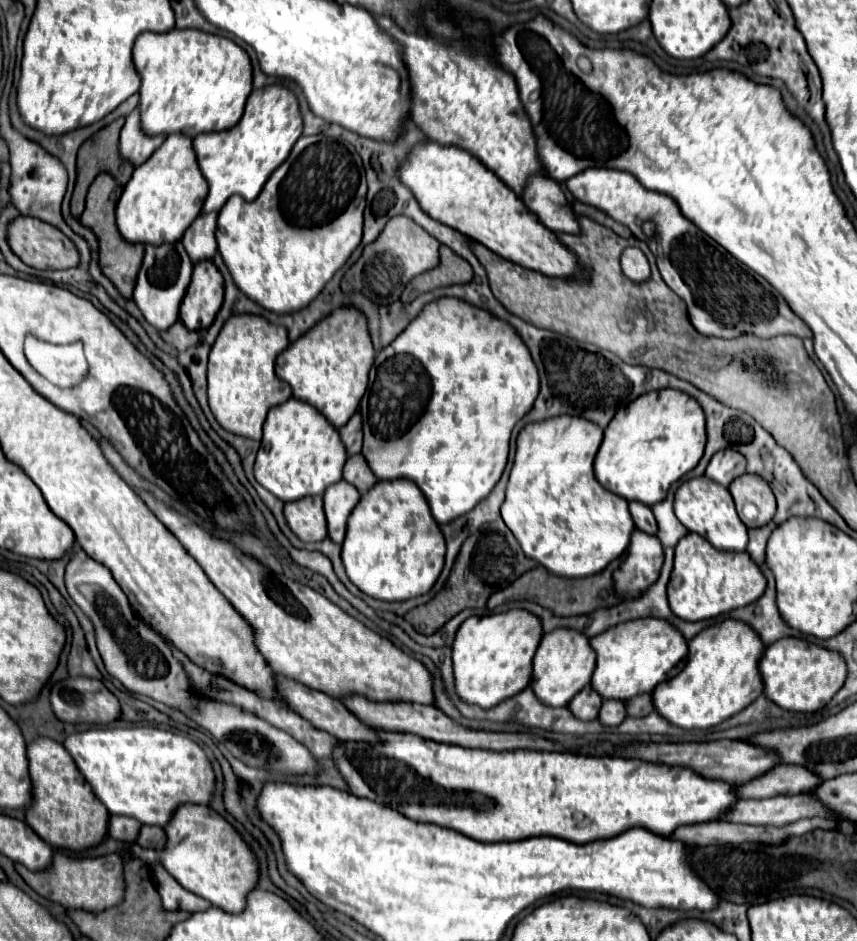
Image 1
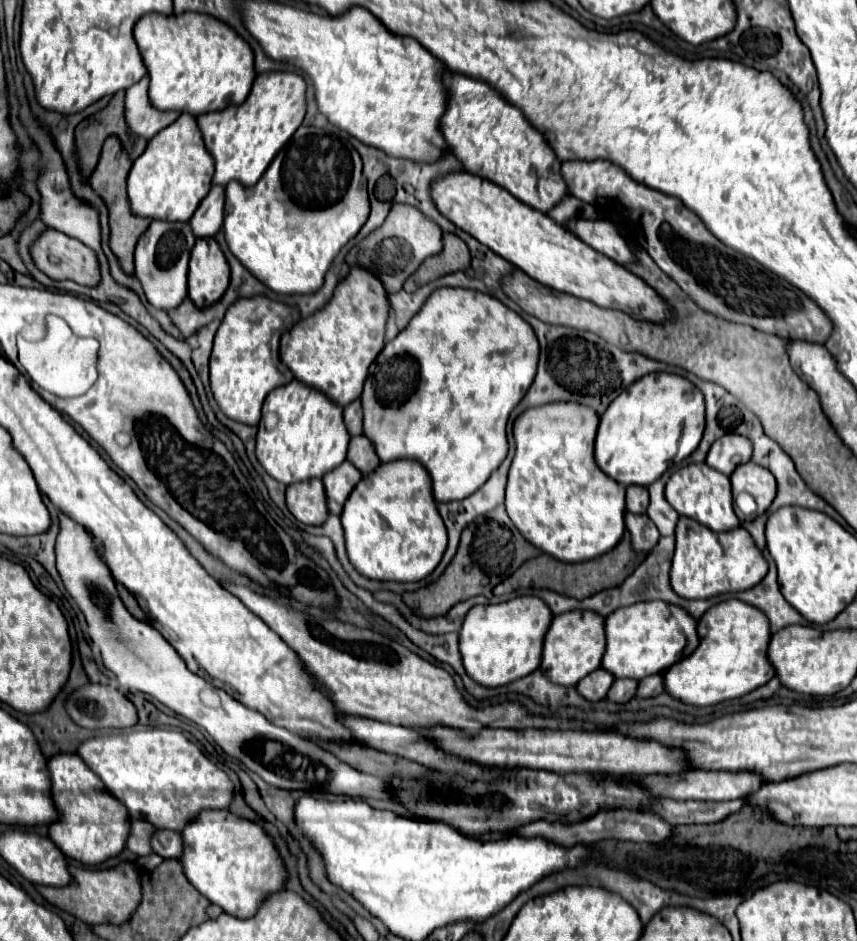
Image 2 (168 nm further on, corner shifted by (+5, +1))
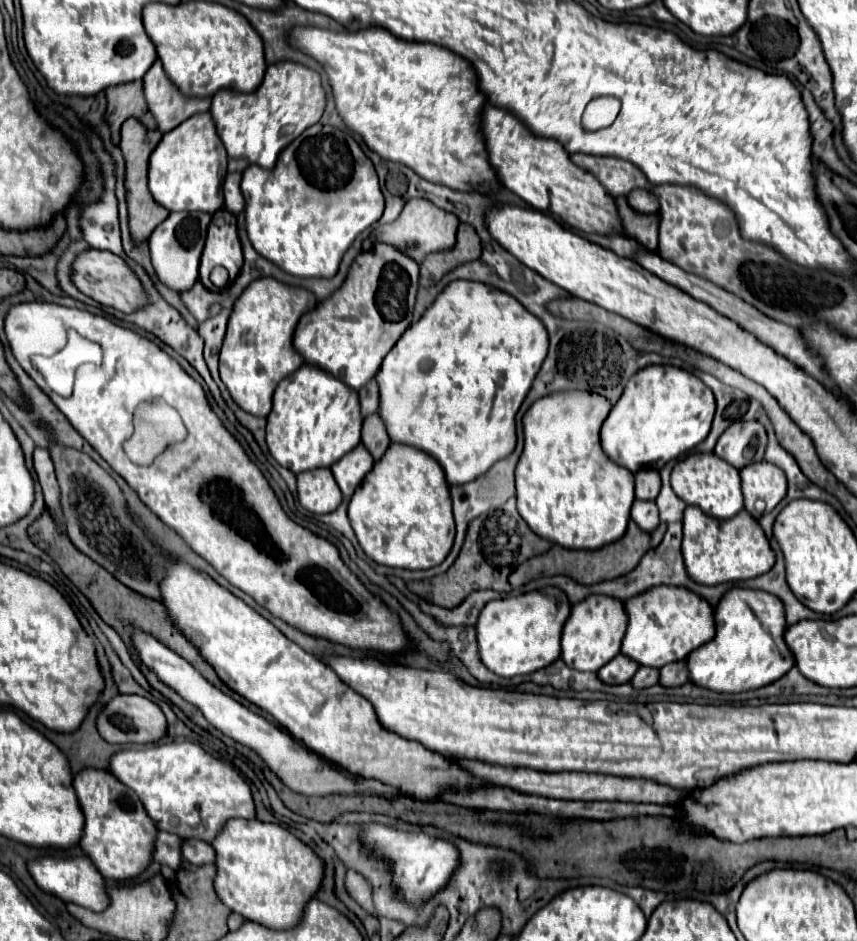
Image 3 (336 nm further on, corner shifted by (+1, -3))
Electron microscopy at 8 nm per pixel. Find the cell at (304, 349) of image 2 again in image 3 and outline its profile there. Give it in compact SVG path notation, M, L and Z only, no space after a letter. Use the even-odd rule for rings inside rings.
M375 244L369 252L363 252L353 260L349 274L337 292L333 292L327 300L323 300L315 310L301 316L293 336L295 350L303 356L307 364L329 372L349 388L353 390L363 388L377 374L387 352L409 328L419 288L417 282L419 282L419 266L415 264L415 260L407 260L407 256L395 252L395 248L391 248L389 244Z

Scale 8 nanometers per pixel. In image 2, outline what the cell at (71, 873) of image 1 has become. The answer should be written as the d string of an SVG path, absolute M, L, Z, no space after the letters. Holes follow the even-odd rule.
M119 864L117 868L109 870L91 870L83 866L71 866L73 882L65 888L53 886L37 886L45 900L55 904L57 908L73 914L75 918L83 920L85 924L125 924L141 902L141 880L139 870L133 864Z

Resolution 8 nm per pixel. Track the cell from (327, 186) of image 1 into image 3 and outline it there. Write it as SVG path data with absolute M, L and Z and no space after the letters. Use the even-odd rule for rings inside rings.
M313 124L297 140L293 140L279 154L279 160L277 160L277 164L271 172L263 172L263 168L255 168L255 166L247 168L243 172L243 178L241 178L241 192L243 192L243 198L245 198L245 230L247 230L247 238L253 244L255 252L259 256L263 256L265 260L273 262L275 266L279 266L283 272L287 272L291 276L297 276L297 278L333 278L337 274L337 268L339 268L339 262L341 262L343 254L353 244L357 234L361 234L371 224L375 224L383 214L383 194L381 194L381 188L379 188L379 178L375 174L373 162L363 154L361 146L357 144L357 140L353 138L351 132L341 130L341 128L333 128L333 126L323 126L323 124Z

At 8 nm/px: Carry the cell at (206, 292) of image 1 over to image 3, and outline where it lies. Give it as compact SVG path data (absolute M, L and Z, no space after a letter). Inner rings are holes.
M217 210L213 214L213 220L207 230L207 242L201 254L201 266L199 266L199 282L213 290L209 282L209 274L215 266L225 266L229 272L229 284L237 278L243 264L241 254L241 242L237 236L237 220L229 212Z

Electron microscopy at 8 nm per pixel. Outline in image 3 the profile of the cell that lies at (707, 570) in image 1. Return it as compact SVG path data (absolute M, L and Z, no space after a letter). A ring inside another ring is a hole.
M685 508L683 516L683 560L687 576L703 586L717 586L725 582L741 582L767 574L775 564L775 554L765 538L757 520L739 512L735 520L719 524L719 520L707 520L699 508Z

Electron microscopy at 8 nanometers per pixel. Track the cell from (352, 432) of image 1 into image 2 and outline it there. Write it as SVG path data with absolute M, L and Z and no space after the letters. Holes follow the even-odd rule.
M361 398L353 400L351 404L347 404L343 416L345 416L345 424L347 424L347 430L349 430L351 436L363 432L363 408L361 408Z

